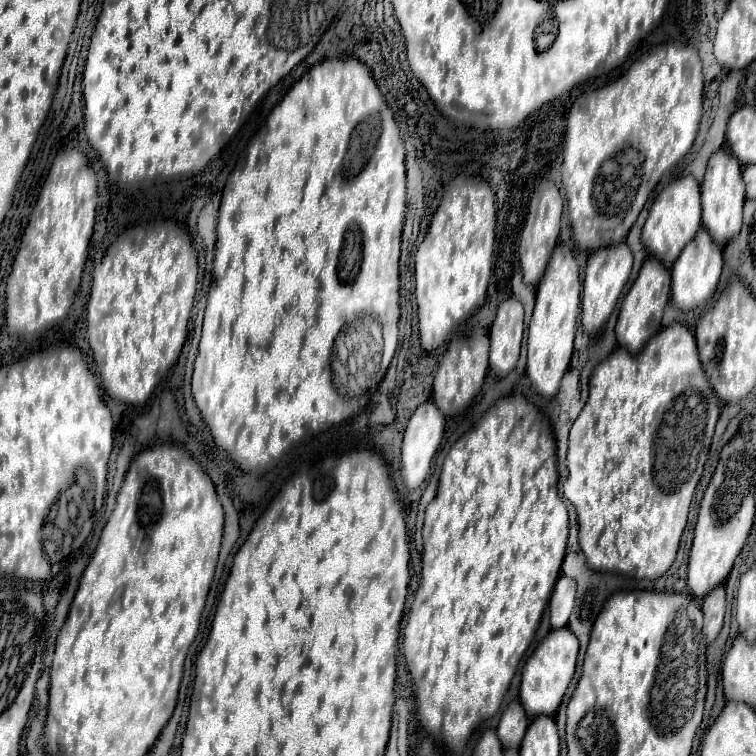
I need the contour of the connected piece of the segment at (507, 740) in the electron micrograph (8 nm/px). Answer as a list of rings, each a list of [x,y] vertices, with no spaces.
[[[512,701],[506,711],[502,713],[502,719],[500,719],[500,725],[496,729],[500,741],[504,747],[510,747],[510,749],[518,749],[522,739],[524,739],[524,733],[530,725],[530,719],[526,717],[522,705],[518,701]]]

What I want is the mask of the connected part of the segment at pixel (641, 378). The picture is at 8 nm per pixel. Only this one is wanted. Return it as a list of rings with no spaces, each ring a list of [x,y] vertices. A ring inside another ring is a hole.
[[[674,323],[666,329],[662,329],[656,337],[652,337],[652,341],[648,341],[648,345],[638,353],[632,355],[628,353],[624,347],[618,347],[606,361],[602,361],[592,377],[590,377],[590,397],[584,405],[584,409],[580,411],[578,419],[574,421],[572,429],[570,429],[570,439],[568,439],[568,479],[564,481],[564,495],[574,503],[576,513],[578,513],[578,539],[580,539],[580,547],[586,555],[586,561],[592,569],[596,571],[622,571],[626,575],[632,575],[636,579],[658,579],[662,577],[670,565],[674,563],[676,551],[680,547],[680,537],[684,533],[686,521],[688,521],[688,509],[694,497],[694,489],[702,477],[704,471],[704,463],[708,459],[708,451],[710,451],[710,441],[714,435],[714,427],[716,421],[720,417],[720,401],[716,397],[716,393],[712,391],[704,367],[700,363],[698,357],[698,349],[696,349],[696,341],[692,341],[692,333],[688,331],[688,327]]]

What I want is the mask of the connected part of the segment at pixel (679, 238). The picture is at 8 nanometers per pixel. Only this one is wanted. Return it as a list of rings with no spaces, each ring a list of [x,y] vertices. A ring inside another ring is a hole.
[[[688,175],[688,177],[680,177],[672,183],[668,183],[660,195],[656,197],[656,201],[650,207],[648,219],[644,223],[642,229],[642,243],[644,247],[658,257],[664,265],[672,267],[672,263],[676,261],[676,257],[680,255],[680,251],[684,249],[684,245],[696,235],[696,231],[702,227],[702,219],[700,219],[700,185],[698,181]]]

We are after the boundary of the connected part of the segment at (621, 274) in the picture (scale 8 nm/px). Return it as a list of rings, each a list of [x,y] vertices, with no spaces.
[[[626,243],[612,245],[598,249],[590,255],[588,265],[586,265],[586,275],[584,275],[584,285],[582,285],[582,329],[588,335],[596,335],[602,325],[608,321],[610,313],[614,311],[618,297],[622,295],[622,289],[630,277],[632,271],[632,251]]]

